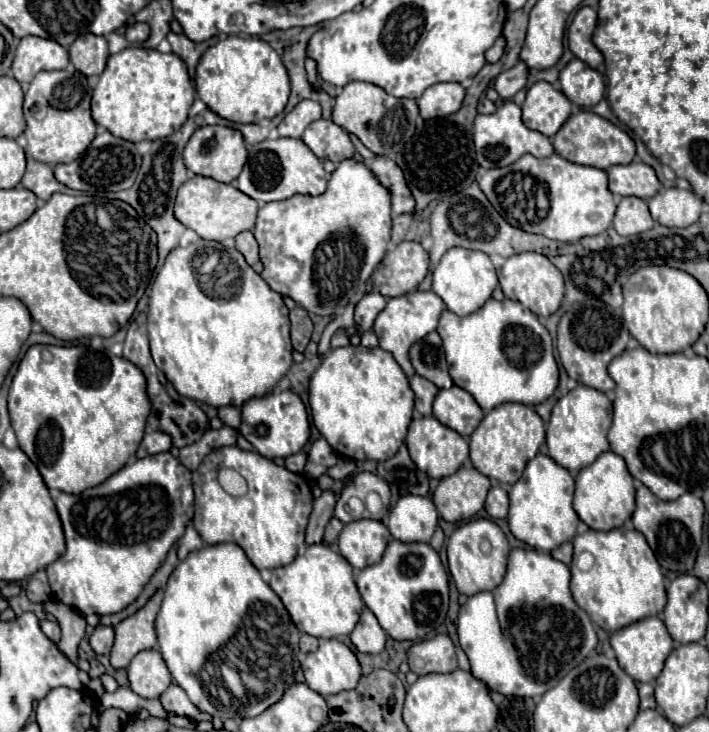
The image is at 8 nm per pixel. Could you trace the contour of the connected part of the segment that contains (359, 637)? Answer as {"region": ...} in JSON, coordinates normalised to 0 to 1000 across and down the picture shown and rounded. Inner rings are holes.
{"region":[[[522,832],[511,835],[505,854],[494,865],[494,876],[508,892],[530,895],[530,892],[536,892],[542,887],[544,865],[539,862],[533,846],[528,843],[528,837]]]}

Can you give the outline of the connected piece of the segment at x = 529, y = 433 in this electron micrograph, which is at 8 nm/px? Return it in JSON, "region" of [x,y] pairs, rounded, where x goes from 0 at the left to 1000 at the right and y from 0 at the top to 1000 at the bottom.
{"region":[[[711,551],[700,559],[694,559],[691,564],[683,567],[683,572],[677,575],[677,581],[671,583],[671,589],[663,594],[663,627],[666,635],[685,652],[700,654],[702,660],[728,660],[742,638],[742,633],[759,619],[759,611],[767,605],[767,578],[762,572],[762,567],[745,556],[745,553],[733,553],[733,551]]]}

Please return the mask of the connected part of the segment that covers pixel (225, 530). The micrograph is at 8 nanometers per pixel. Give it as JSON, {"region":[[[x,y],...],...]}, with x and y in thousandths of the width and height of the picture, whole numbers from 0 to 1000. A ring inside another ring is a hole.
{"region":[[[333,608],[330,611],[310,611],[299,616],[296,622],[288,624],[285,635],[271,646],[271,660],[274,660],[274,720],[282,728],[282,734],[293,745],[307,745],[307,742],[333,742],[344,750],[347,761],[355,766],[361,777],[389,777],[398,772],[406,772],[417,755],[420,747],[429,742],[429,725],[434,714],[434,704],[440,698],[440,671],[429,649],[409,646],[406,641],[384,633],[381,627],[358,619],[358,616],[341,616]],[[313,638],[327,638],[336,643],[347,657],[350,657],[350,673],[341,679],[327,679],[322,676],[305,657],[307,641]]]}

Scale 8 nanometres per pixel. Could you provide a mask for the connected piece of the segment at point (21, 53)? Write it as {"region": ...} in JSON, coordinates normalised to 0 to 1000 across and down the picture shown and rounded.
{"region":[[[34,51],[23,67],[17,100],[28,113],[42,113],[54,97],[93,94],[96,70],[73,53]]]}

